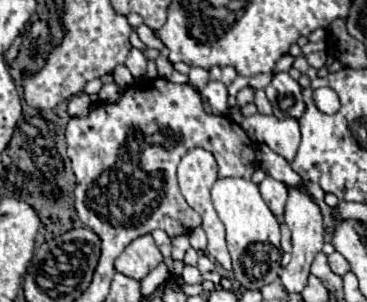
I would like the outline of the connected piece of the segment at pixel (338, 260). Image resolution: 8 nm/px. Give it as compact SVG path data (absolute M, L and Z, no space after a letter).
M333 253L333 255L329 255L329 267L331 267L331 271L335 273L335 275L339 275L339 277L343 277L347 271L349 271L349 263L347 263L347 259L341 255L341 253Z

